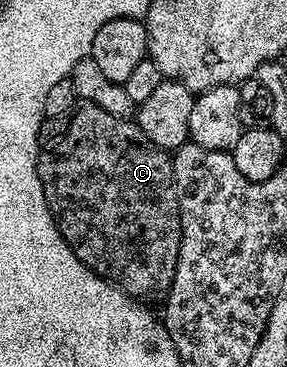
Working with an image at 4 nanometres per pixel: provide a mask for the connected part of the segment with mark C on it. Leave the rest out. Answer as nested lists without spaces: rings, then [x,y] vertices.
[[[84,100],[78,101],[76,106],[63,112],[63,116],[48,119],[42,125],[41,135],[37,137],[37,175],[43,184],[43,192],[49,205],[49,215],[53,217],[53,223],[59,228],[63,240],[67,240],[71,252],[79,256],[83,265],[94,270],[96,274],[100,274],[102,278],[108,278],[110,282],[120,286],[132,298],[146,304],[153,304],[156,298],[161,300],[168,295],[175,276],[181,243],[181,213],[177,199],[177,186],[173,182],[173,160],[166,151],[153,146],[151,140],[147,140],[145,133],[137,127],[136,121],[111,116],[111,112],[103,112],[103,108],[95,104]]]

